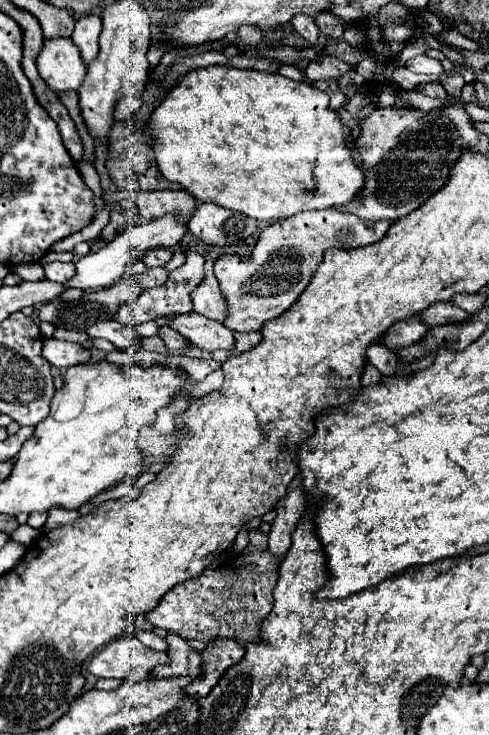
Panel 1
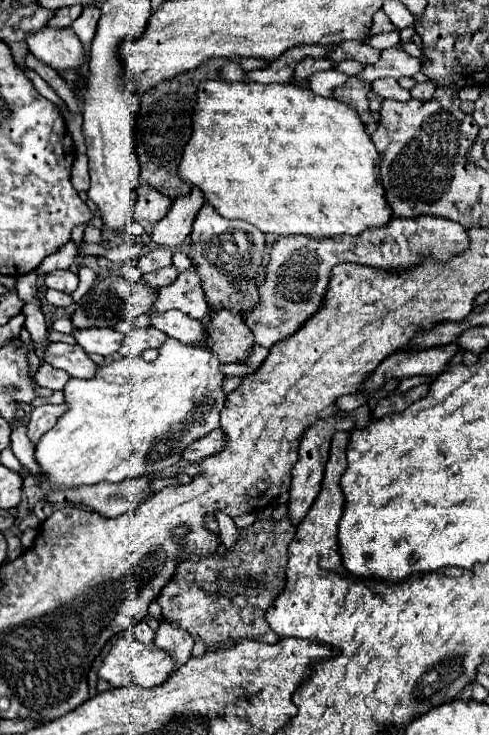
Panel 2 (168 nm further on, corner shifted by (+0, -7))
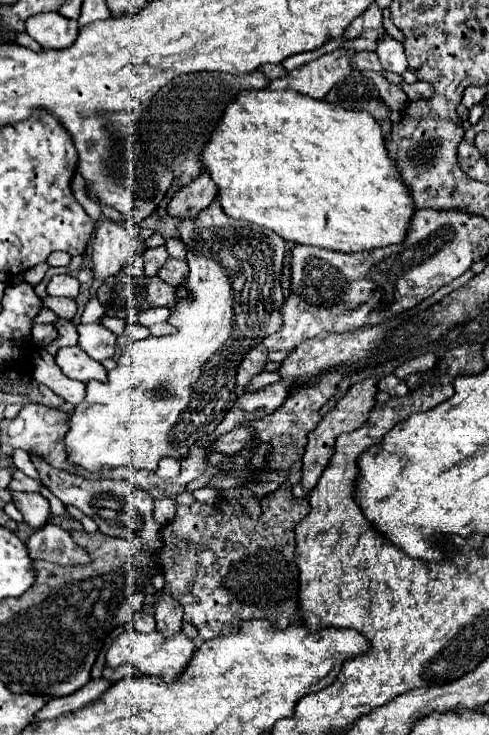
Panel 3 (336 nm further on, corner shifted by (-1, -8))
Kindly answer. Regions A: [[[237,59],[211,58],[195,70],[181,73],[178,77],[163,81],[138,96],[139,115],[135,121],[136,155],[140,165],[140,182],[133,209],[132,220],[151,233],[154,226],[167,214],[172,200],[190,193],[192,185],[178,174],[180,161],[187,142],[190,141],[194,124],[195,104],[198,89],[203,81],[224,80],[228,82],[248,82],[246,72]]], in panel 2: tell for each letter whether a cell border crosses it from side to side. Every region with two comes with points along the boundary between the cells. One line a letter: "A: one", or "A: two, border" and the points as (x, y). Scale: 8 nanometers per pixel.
A: two, border (142, 184), (147, 182), (172, 199)

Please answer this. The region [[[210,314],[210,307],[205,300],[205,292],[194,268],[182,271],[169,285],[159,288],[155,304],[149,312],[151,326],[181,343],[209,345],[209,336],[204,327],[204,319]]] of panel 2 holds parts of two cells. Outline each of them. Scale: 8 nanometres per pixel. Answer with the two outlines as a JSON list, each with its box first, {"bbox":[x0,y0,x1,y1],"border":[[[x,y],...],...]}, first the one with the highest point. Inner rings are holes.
[{"bbox":[150,268,210,321],"border":[[[194,268],[180,272],[173,283],[159,288],[157,299],[150,312],[170,310],[179,310],[192,319],[202,321],[210,314],[205,292]]]},{"bbox":[149,310,209,345],"border":[[[179,310],[149,312],[151,326],[181,343],[209,345],[209,336],[202,320],[192,319]]]}]

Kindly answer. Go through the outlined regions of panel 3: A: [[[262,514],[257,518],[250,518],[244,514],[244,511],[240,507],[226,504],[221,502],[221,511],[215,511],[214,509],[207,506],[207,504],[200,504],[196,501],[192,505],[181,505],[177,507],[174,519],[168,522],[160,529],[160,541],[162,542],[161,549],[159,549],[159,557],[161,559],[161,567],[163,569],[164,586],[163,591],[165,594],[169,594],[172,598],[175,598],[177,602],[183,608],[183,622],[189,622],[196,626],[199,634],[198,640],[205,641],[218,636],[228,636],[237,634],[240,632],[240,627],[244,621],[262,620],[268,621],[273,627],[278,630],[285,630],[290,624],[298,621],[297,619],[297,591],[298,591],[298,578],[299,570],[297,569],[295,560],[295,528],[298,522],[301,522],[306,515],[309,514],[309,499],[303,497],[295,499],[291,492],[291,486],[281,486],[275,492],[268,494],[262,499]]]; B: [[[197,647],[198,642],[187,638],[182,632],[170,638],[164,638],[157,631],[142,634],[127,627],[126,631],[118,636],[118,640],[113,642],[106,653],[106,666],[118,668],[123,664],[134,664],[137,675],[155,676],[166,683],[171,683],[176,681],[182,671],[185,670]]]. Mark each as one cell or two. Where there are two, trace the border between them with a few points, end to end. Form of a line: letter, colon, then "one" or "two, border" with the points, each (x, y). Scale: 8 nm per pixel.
A: one
B: one

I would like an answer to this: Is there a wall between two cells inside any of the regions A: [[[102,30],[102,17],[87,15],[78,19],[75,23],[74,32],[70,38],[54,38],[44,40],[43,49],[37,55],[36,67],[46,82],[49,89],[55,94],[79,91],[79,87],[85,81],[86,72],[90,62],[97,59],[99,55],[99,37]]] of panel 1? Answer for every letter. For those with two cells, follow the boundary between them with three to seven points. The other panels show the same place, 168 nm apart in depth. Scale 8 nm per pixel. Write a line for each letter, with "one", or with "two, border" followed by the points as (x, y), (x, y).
A: two, border (70, 38), (78, 48), (80, 57), (87, 65)

